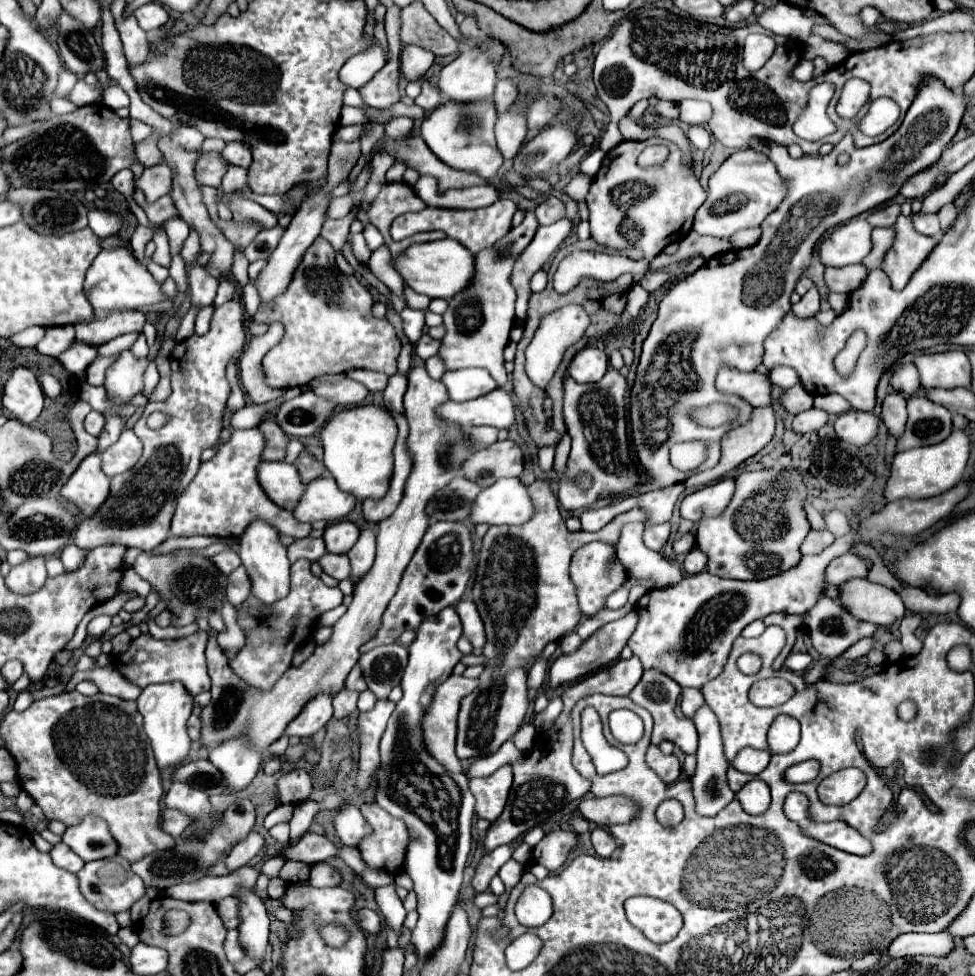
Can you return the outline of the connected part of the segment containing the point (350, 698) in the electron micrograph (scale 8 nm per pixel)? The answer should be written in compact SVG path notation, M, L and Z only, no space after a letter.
M349 689L339 691L333 697L333 709L335 709L335 715L333 717L335 719L349 717L357 709L357 699L359 699L359 693L357 691L349 691Z

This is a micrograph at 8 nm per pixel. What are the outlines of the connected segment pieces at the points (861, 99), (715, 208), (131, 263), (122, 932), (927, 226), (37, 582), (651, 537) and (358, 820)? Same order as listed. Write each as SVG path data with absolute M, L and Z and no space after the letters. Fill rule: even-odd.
M849 79L843 87L841 99L837 103L837 113L841 117L855 117L859 107L869 100L870 85L863 79Z
M755 149L735 151L709 179L709 195L695 215L693 229L699 235L711 237L731 237L741 229L759 227L763 219L775 211L775 207L785 199L787 187L777 173L775 165L765 153ZM739 195L739 197L737 197Z
M125 247L103 249L101 255L95 257L93 265L87 271L85 295L87 295L89 303L93 305L97 319L103 319L111 311L139 311L143 306L167 301L161 292L161 284Z
M123 927L123 929L119 929L117 937L119 937L119 939L121 939L125 945L129 945L129 947L135 947L135 945L139 943L137 929L135 929L135 927Z
M913 213L913 225L919 233L923 235L929 235L929 237L935 237L941 233L941 227L939 227L939 219L937 215L919 215L919 213Z
M31 557L27 563L13 567L11 573L5 577L5 585L19 595L29 595L43 587L47 579L45 571L45 557Z
M661 523L661 525L647 525L645 527L645 535L643 541L649 549L653 551L661 551L669 539L671 533L671 525L669 523Z
M343 803L343 807L339 807L339 811L333 815L333 825L339 839L347 847L357 847L359 839L363 839L363 835L369 831L367 821L355 803Z

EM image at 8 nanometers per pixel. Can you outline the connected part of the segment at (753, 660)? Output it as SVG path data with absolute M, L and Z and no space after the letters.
M741 655L737 666L742 673L753 675L761 669L761 659L757 655Z

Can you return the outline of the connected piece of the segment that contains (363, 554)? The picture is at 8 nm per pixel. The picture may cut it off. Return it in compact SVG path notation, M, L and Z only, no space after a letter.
M363 529L359 541L347 555L351 561L351 579L359 581L375 561L375 531Z

